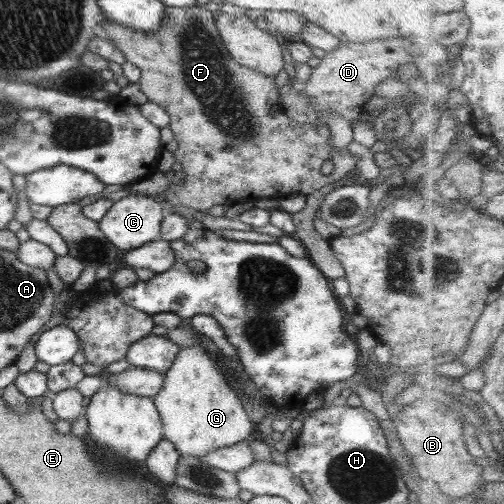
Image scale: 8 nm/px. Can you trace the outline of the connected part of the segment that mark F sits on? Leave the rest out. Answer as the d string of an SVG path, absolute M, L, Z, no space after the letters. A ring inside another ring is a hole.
M165 6L160 28L152 34L120 26L106 18L99 35L110 37L124 53L126 61L140 69L140 90L168 113L168 128L178 142L178 148L173 151L175 162L182 165L184 172L184 180L180 180L180 184L171 182L162 193L172 208L194 208L204 212L216 204L228 206L241 201L255 202L260 198L286 200L298 195L308 196L326 184L344 179L348 172L356 168L358 159L348 153L347 148L334 149L330 145L331 131L326 124L320 120L315 125L299 124L286 116L280 106L281 91L275 86L275 77L238 64L224 46L216 26L215 13L203 6ZM328 160L334 165L334 170L324 175L321 172L322 164Z

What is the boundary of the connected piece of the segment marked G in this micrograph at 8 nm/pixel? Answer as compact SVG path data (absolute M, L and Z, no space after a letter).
M197 347L181 348L164 378L164 387L152 400L162 419L163 438L174 443L181 455L202 458L252 434L254 425L242 402L205 351Z

